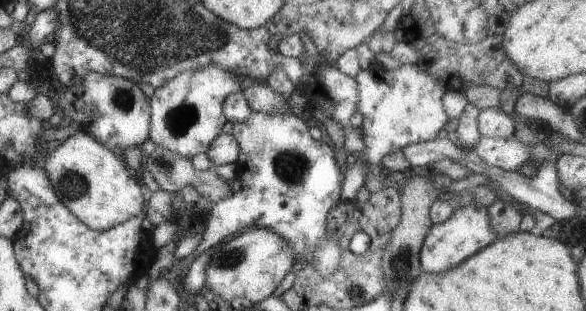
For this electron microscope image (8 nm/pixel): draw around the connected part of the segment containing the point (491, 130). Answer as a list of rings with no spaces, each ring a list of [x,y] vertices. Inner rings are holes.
[[[494,107],[479,109],[477,129],[480,137],[507,139],[513,135],[516,128],[514,118],[504,111]]]

